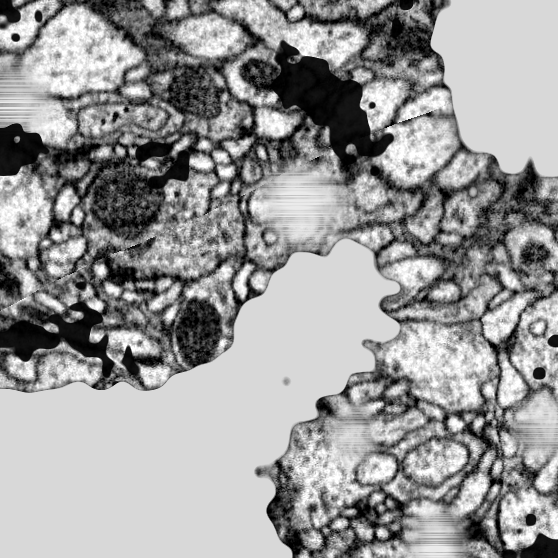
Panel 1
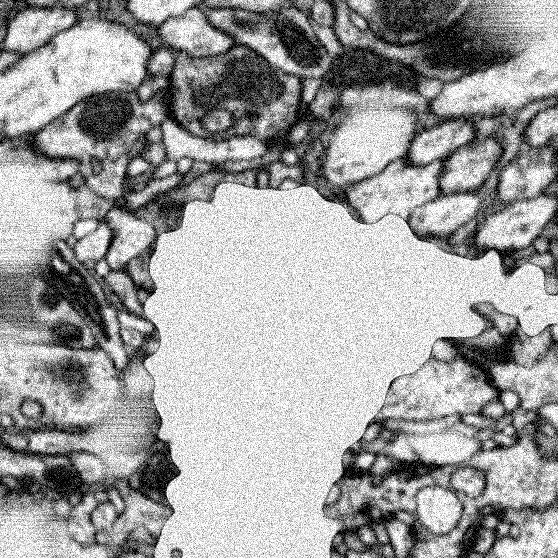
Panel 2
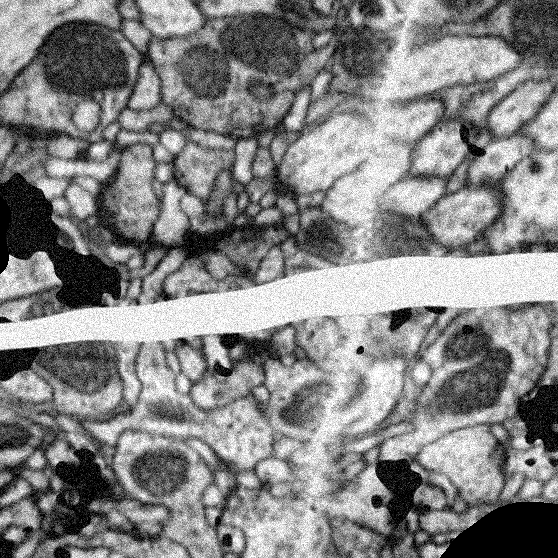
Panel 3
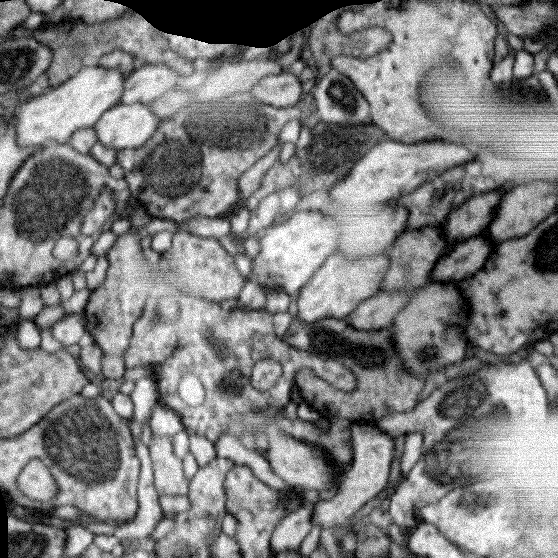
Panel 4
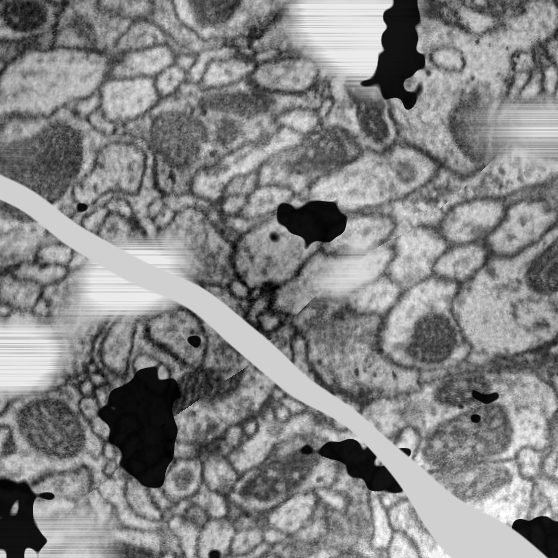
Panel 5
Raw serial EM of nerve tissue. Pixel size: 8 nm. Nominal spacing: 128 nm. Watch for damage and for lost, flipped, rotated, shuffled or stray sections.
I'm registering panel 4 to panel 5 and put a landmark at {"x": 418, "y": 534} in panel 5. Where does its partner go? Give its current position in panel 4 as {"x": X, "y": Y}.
{"x": 444, "y": 525}

